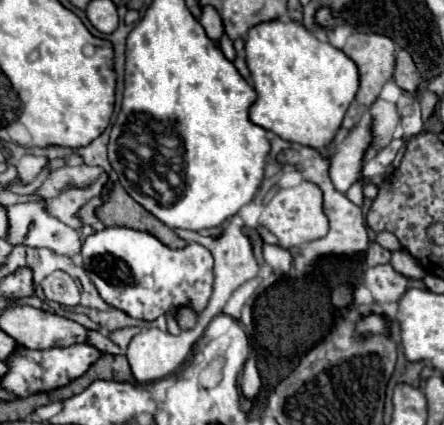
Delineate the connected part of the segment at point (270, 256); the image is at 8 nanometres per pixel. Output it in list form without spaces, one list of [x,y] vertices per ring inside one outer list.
[[[264,244],[264,260],[274,274],[284,274],[292,268],[292,252],[288,248],[278,248],[276,244]]]

